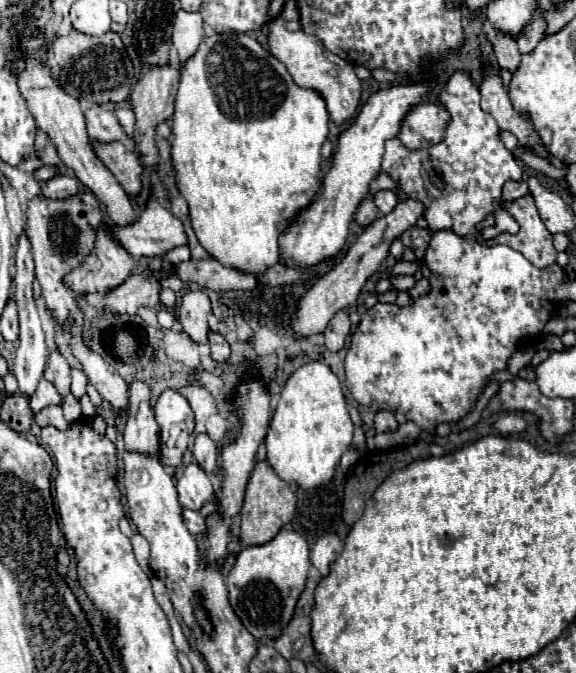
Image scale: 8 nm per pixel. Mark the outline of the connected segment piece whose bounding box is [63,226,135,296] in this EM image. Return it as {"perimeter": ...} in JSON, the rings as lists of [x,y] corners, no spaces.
{"perimeter":[[[101,226],[97,230],[95,248],[91,250],[91,254],[85,258],[85,262],[81,266],[71,270],[71,274],[67,274],[67,278],[63,278],[63,282],[67,282],[67,288],[71,288],[79,296],[93,294],[93,292],[103,294],[107,290],[121,286],[131,276],[131,270],[135,270],[135,260],[117,244],[117,240],[109,234],[107,226]]]}

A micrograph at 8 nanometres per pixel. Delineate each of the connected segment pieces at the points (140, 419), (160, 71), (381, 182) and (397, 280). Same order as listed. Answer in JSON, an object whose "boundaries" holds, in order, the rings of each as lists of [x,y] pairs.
{"boundaries":[[[[133,382],[131,390],[131,406],[127,412],[125,426],[125,450],[139,450],[139,454],[151,454],[153,458],[161,458],[159,454],[159,426],[153,418],[153,410],[149,404],[149,386],[143,382]]],[[[165,64],[165,66],[145,66],[141,80],[133,88],[131,106],[137,116],[133,138],[135,138],[135,148],[137,148],[143,164],[147,164],[147,166],[153,166],[153,168],[157,166],[159,156],[157,156],[157,146],[155,146],[155,126],[173,116],[177,86],[179,86],[179,68]]],[[[379,172],[377,178],[371,182],[371,186],[369,186],[369,194],[373,196],[373,194],[377,194],[379,190],[395,190],[395,182],[393,182],[385,172]]],[[[391,276],[389,280],[398,291],[408,291],[416,283],[414,276]]]]}

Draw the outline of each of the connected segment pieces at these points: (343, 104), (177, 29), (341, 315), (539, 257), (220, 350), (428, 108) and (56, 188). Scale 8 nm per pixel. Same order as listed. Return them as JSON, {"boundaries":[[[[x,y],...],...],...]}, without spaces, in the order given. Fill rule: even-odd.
{"boundaries":[[[[277,16],[269,22],[267,44],[269,44],[271,54],[287,66],[293,82],[299,88],[315,90],[325,100],[327,112],[329,112],[329,118],[333,124],[341,126],[345,120],[349,120],[355,114],[359,98],[361,98],[361,80],[355,76],[353,66],[349,62],[345,62],[343,58],[339,58],[337,54],[329,52],[317,36],[311,36],[303,30],[291,32],[285,28],[283,18]]],[[[179,10],[173,24],[173,46],[179,52],[179,66],[183,70],[187,58],[191,58],[203,38],[203,20],[199,12]]],[[[343,310],[337,312],[329,320],[329,324],[327,324],[327,328],[325,328],[323,334],[325,334],[325,346],[331,352],[341,350],[345,346],[347,336],[349,336],[349,316],[347,316],[347,312],[343,312]]],[[[527,194],[515,202],[505,202],[505,208],[519,222],[521,230],[517,234],[499,234],[497,238],[487,240],[483,244],[509,244],[511,248],[519,250],[537,268],[547,268],[555,264],[557,250],[553,248],[551,242],[553,236],[541,222],[533,198]]],[[[211,332],[211,334],[209,334],[209,344],[211,344],[211,358],[213,358],[215,362],[225,362],[225,360],[229,358],[231,350],[229,350],[227,340],[225,340],[221,334]]],[[[421,104],[411,108],[401,122],[399,140],[407,148],[427,148],[443,140],[449,114],[439,104]]],[[[65,174],[65,176],[53,176],[51,180],[43,182],[41,186],[41,194],[43,198],[51,198],[51,200],[57,200],[57,198],[69,198],[73,194],[77,194],[79,190],[79,180]]]]}

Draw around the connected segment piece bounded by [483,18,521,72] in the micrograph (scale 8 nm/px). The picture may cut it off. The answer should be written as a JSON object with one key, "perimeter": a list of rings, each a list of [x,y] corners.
{"perimeter":[[[487,18],[483,20],[483,32],[485,32],[485,38],[493,46],[493,52],[497,56],[499,66],[513,72],[521,60],[515,38],[511,38],[511,34],[503,34],[503,30],[495,30],[495,26],[491,26],[491,22],[487,22]]]}

